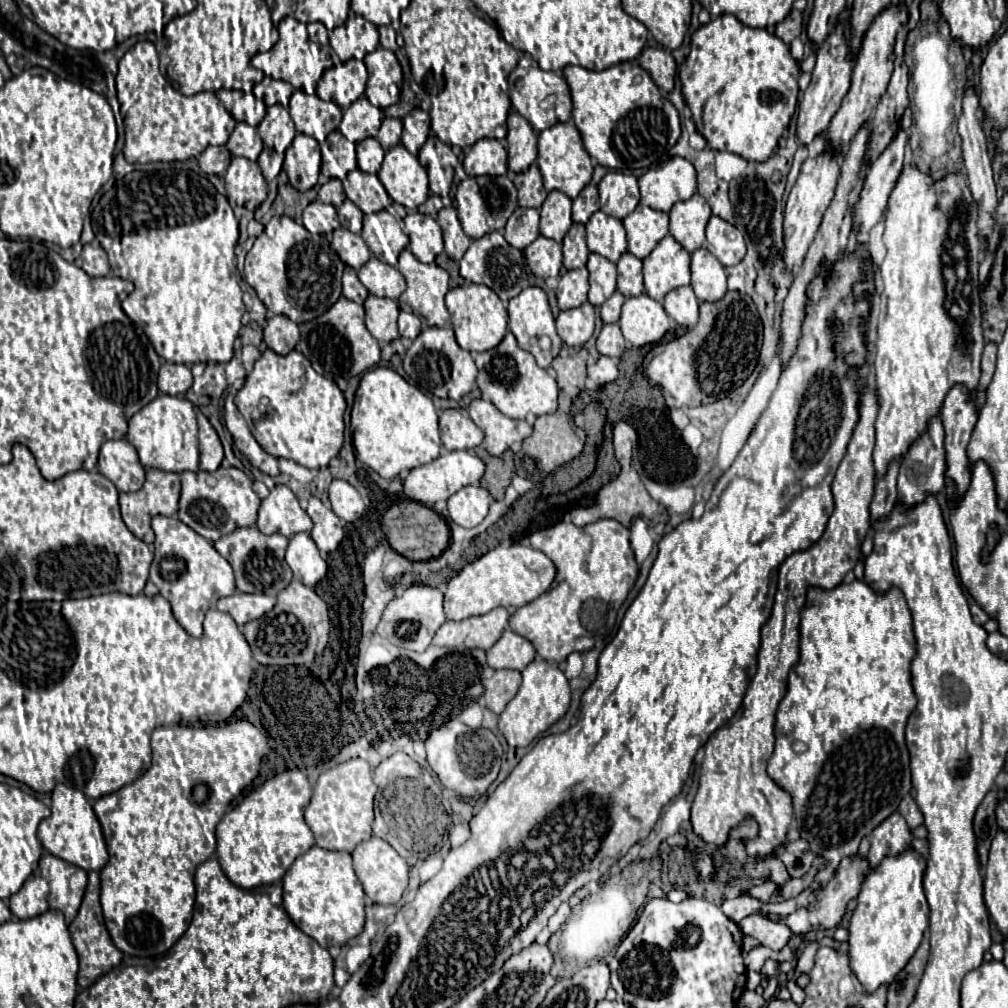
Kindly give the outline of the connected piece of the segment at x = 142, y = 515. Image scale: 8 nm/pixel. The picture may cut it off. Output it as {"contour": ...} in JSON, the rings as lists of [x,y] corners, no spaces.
{"contour":[[[147,470],[147,480],[145,486],[137,492],[121,492],[119,494],[119,504],[121,504],[121,514],[123,522],[127,528],[145,544],[153,544],[155,534],[151,530],[151,518],[153,516],[177,516],[177,502],[179,502],[179,492],[181,492],[181,478],[179,474],[173,472],[163,472],[163,470]]]}

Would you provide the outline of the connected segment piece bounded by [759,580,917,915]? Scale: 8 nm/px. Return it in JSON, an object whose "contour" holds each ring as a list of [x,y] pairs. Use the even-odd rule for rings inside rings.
{"contour":[[[855,580],[851,584],[839,584],[837,588],[833,590],[809,590],[809,602],[805,606],[805,610],[801,612],[801,642],[799,642],[799,650],[801,650],[801,656],[799,656],[799,662],[795,664],[793,668],[793,674],[789,674],[789,688],[787,688],[787,694],[785,698],[781,700],[779,704],[779,710],[777,710],[777,722],[775,722],[775,750],[773,750],[773,756],[769,758],[767,762],[767,772],[769,776],[773,778],[773,782],[777,786],[781,786],[785,792],[791,794],[793,798],[793,812],[795,812],[795,830],[799,834],[801,840],[805,840],[813,854],[815,856],[821,856],[827,866],[821,868],[815,878],[813,878],[813,884],[801,892],[797,898],[791,898],[789,902],[783,902],[778,904],[766,903],[763,905],[763,910],[760,910],[760,914],[774,913],[778,915],[789,915],[797,911],[797,908],[803,908],[807,904],[811,904],[817,894],[825,888],[825,884],[833,878],[833,874],[837,872],[837,866],[841,864],[843,858],[853,858],[857,856],[857,848],[859,848],[859,842],[869,836],[885,818],[889,818],[889,814],[897,812],[897,806],[901,804],[901,798],[905,794],[909,794],[911,790],[911,772],[909,772],[909,752],[907,752],[907,746],[905,746],[905,724],[907,724],[907,718],[909,714],[915,710],[917,706],[917,698],[913,694],[913,684],[911,684],[911,674],[909,674],[909,666],[913,662],[913,654],[917,652],[917,644],[913,642],[913,620],[911,620],[911,614],[909,614],[909,608],[905,604],[905,598],[901,594],[901,590],[897,588],[891,588],[885,596],[879,596],[875,594],[865,582],[861,580]],[[795,742],[801,742],[807,746],[807,750],[797,750],[797,744]]]}

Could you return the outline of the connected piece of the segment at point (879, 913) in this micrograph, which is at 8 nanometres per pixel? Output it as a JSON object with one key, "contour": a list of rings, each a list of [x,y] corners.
{"contour":[[[907,850],[897,858],[885,858],[863,880],[847,942],[851,970],[859,976],[867,994],[873,994],[879,986],[889,986],[919,948],[923,930],[929,924],[929,904],[921,882],[923,872],[925,860],[917,852]]]}

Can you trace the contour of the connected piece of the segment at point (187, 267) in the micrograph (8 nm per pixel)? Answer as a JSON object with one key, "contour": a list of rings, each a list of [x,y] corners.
{"contour":[[[155,162],[139,166],[139,170],[115,180],[111,190],[101,196],[101,208],[105,216],[103,224],[107,220],[109,228],[103,226],[102,230],[96,226],[97,239],[108,254],[113,274],[135,284],[135,290],[123,302],[123,310],[135,324],[143,328],[155,352],[167,362],[181,362],[187,366],[211,360],[229,362],[233,358],[233,344],[239,336],[245,304],[237,282],[233,254],[239,240],[239,222],[227,198],[215,190],[205,174],[181,170],[175,164]]]}

